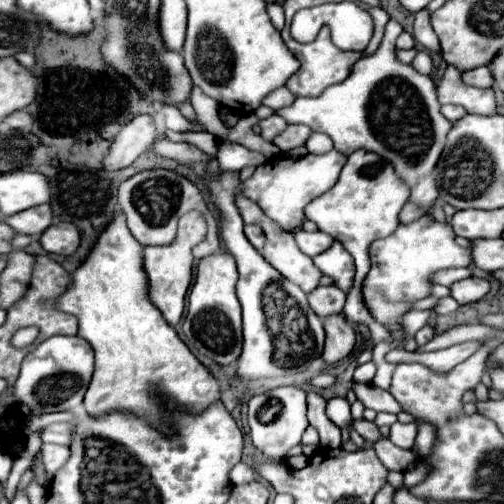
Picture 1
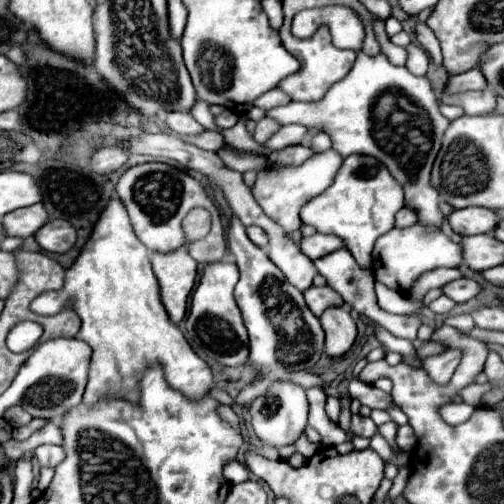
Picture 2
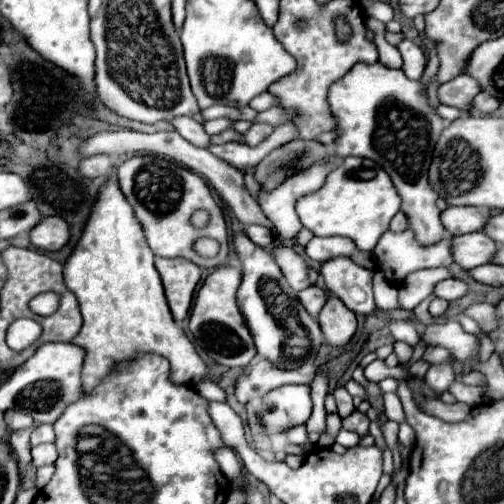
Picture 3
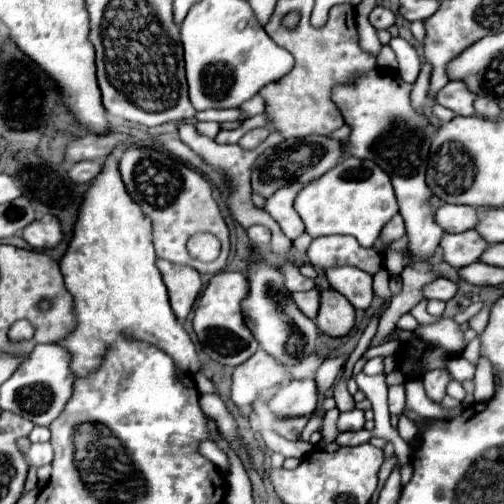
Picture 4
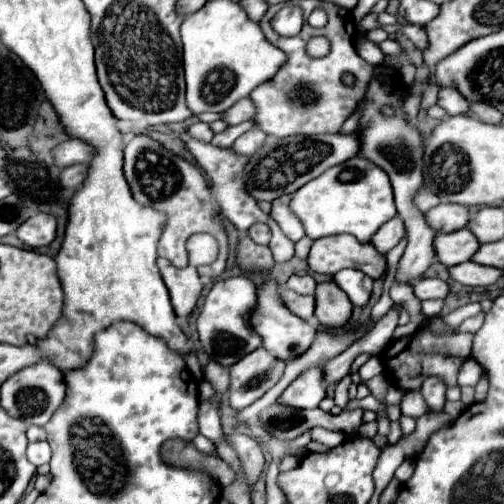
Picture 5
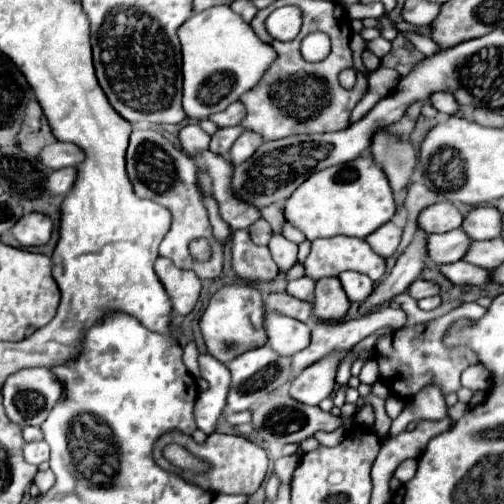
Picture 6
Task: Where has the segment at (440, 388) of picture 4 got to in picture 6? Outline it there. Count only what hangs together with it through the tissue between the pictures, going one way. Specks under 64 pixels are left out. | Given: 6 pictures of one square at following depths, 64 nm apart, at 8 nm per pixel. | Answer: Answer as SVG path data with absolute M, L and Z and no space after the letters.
M426 386L414 396L414 404L406 406L402 414L392 420L392 426L388 430L388 436L398 436L400 432L406 430L408 422L418 422L418 420L442 420L448 416L444 404L444 394L440 392L438 386Z

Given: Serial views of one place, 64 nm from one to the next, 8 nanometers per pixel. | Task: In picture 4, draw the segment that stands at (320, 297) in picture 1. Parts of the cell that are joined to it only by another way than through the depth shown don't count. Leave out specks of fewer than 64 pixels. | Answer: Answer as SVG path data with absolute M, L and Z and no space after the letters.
M312 288L308 292L294 292L292 300L296 300L296 306L308 316L308 318L316 318L318 308L320 308L320 290Z

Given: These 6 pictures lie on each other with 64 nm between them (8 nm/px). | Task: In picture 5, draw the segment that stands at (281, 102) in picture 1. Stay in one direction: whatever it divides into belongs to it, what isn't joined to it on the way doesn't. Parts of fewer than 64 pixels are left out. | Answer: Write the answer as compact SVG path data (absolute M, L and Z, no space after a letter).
M244 98L244 100L236 102L228 112L224 112L224 120L234 126L234 124L240 124L244 120L250 120L254 114L256 114L254 102L250 98Z

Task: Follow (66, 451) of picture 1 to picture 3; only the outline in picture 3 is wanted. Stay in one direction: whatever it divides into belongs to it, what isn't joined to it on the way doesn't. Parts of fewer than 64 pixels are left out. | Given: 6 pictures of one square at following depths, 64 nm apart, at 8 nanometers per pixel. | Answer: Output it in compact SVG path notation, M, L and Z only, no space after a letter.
M40 444L36 448L32 448L32 462L34 466L46 466L46 464L54 464L58 460L58 450L54 444Z

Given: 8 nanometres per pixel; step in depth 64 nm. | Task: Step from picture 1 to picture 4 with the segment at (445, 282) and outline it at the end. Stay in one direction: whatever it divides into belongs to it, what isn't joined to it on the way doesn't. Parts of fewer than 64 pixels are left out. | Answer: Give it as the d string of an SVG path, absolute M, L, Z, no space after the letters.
M406 268L402 274L402 290L392 298L388 310L382 314L380 318L380 324L378 324L378 332L372 340L372 346L376 346L380 340L384 340L394 328L396 328L396 322L402 314L410 312L422 298L422 290L426 284L434 282L436 278L440 278L436 272L430 272L430 270L416 270L416 268Z

